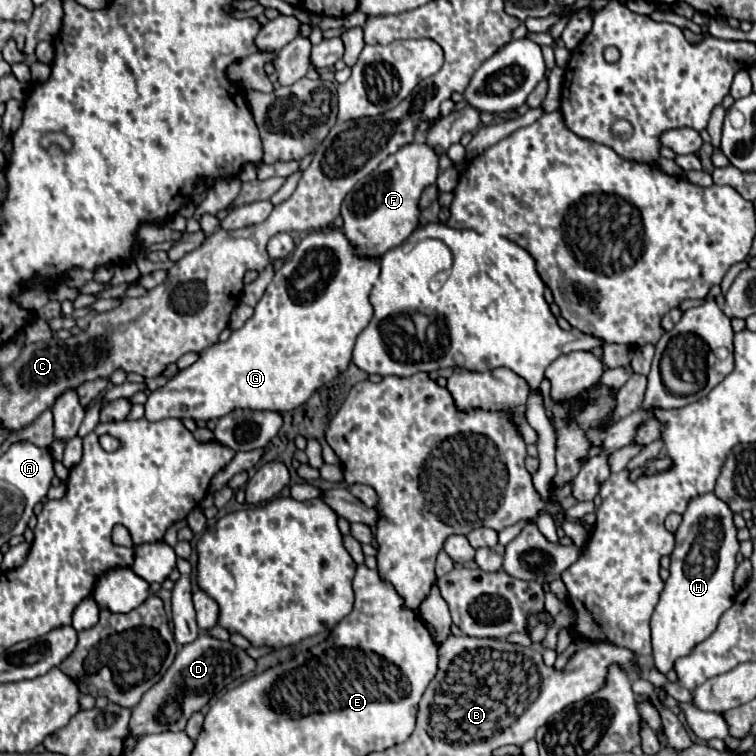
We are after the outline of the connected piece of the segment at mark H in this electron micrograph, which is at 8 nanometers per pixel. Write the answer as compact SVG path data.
M712 492L690 500L676 532L676 548L670 554L670 578L666 580L666 588L652 614L652 658L654 668L664 676L674 668L678 658L688 656L716 630L720 616L732 606L736 596L736 554L736 528L726 502Z

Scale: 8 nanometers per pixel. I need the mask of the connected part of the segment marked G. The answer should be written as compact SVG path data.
M320 228L310 232L292 252L292 256L276 270L274 280L254 308L254 316L246 320L240 330L234 330L226 342L216 342L214 346L202 350L198 362L186 370L180 370L164 388L148 396L148 402L144 404L146 420L216 420L234 408L286 412L302 406L318 388L332 382L348 368L356 336L372 320L368 296L370 284L376 282L378 274L380 258L360 258L352 250L348 238L344 238L342 228Z

